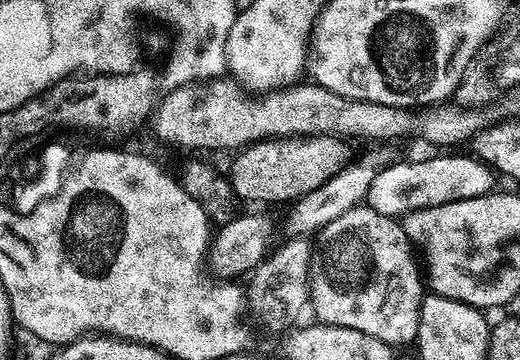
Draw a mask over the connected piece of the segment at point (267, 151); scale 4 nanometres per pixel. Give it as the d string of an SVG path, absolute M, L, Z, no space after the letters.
M277 136L270 140L256 140L244 147L239 156L231 164L229 179L236 197L243 200L264 200L267 204L283 204L294 202L299 197L317 190L329 178L336 176L342 168L353 160L351 148L341 136Z

